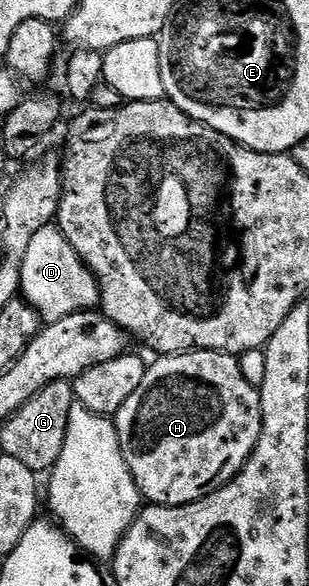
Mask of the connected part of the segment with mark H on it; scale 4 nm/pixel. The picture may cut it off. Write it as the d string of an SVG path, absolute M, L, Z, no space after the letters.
M198 349L191 353L161 355L156 360L154 365L152 362L146 368L143 383L135 387L135 395L131 395L131 399L127 399L127 403L123 403L123 407L115 415L119 447L146 502L154 505L190 505L223 488L244 467L249 456L255 451L255 443L261 434L261 395L258 386L247 383L247 379L243 379L240 360L232 353L212 353L206 349Z

